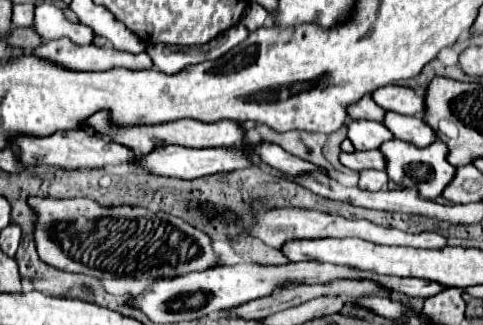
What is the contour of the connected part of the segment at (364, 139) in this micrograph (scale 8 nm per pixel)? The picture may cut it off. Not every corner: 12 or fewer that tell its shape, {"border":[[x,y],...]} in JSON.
{"border":[[351,121],[357,151],[379,149],[393,133],[377,121]]}

